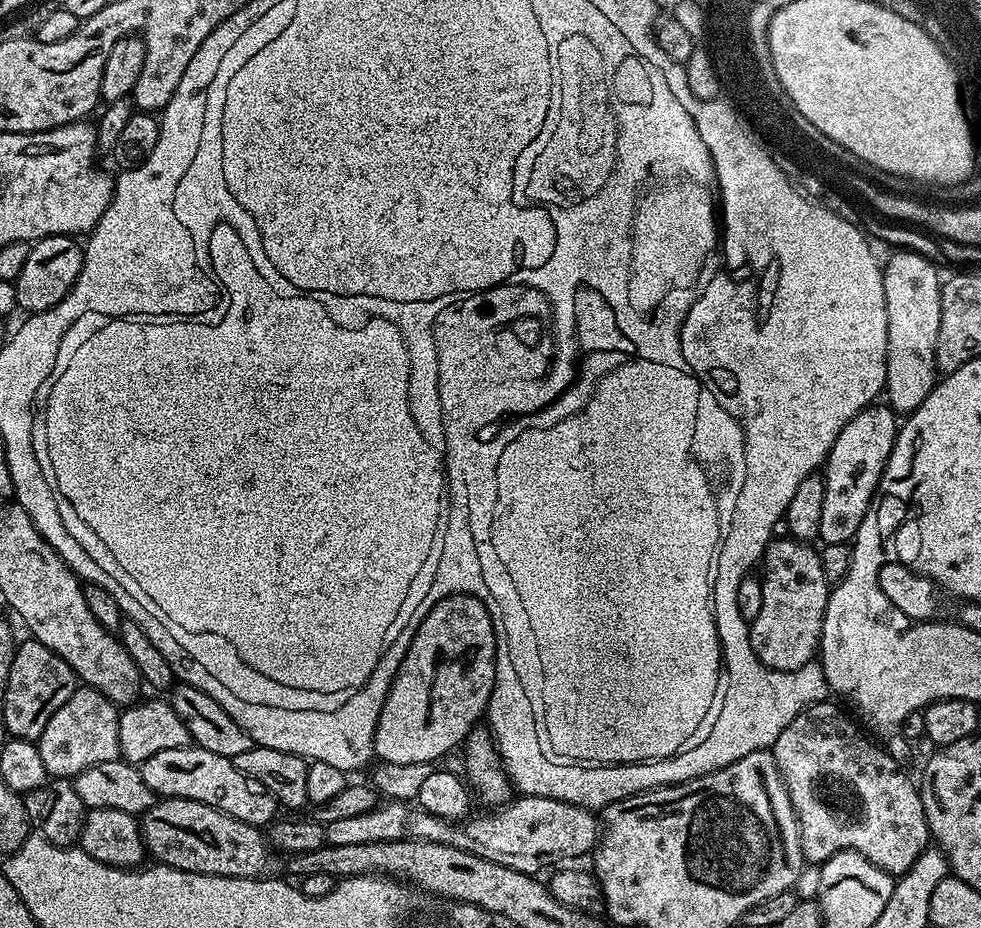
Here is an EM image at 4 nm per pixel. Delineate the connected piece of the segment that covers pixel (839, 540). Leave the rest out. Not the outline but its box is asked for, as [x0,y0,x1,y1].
[820,402,898,544]

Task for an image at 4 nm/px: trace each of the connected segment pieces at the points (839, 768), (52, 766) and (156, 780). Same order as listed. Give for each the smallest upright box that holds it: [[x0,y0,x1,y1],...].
[[770,703,930,878],[38,686,121,778],[139,746,278,826]]

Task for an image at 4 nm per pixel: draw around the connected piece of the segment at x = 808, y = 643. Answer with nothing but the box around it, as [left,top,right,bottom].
[748,538,830,672]

